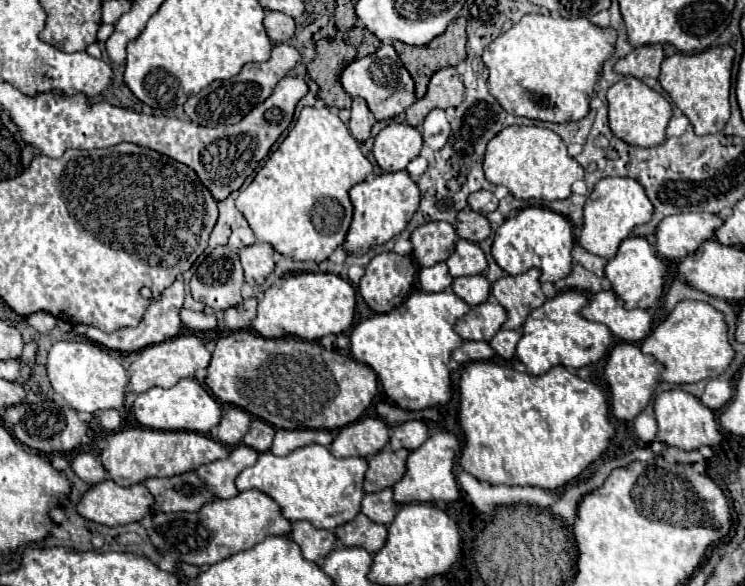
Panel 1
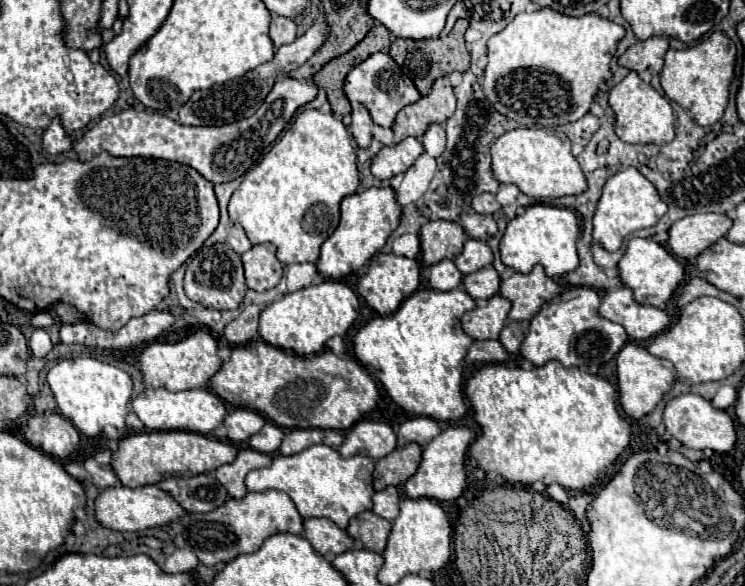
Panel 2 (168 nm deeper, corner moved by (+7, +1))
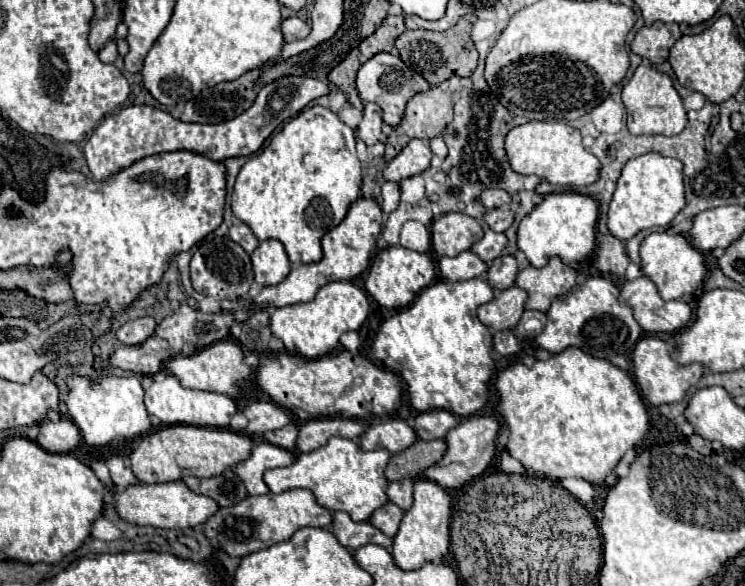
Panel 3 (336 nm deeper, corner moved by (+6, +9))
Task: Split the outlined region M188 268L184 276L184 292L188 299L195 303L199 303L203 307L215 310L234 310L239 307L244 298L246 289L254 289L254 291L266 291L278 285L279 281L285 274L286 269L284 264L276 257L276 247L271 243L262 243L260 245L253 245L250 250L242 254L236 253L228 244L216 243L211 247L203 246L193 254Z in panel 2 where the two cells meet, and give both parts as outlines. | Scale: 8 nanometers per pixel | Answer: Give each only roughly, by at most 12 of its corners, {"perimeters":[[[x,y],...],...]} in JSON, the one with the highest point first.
{"perimeters":[[[203,246],[184,276],[188,299],[234,310],[247,291],[240,254]],[[271,243],[240,254],[247,288],[278,285],[286,272]]]}

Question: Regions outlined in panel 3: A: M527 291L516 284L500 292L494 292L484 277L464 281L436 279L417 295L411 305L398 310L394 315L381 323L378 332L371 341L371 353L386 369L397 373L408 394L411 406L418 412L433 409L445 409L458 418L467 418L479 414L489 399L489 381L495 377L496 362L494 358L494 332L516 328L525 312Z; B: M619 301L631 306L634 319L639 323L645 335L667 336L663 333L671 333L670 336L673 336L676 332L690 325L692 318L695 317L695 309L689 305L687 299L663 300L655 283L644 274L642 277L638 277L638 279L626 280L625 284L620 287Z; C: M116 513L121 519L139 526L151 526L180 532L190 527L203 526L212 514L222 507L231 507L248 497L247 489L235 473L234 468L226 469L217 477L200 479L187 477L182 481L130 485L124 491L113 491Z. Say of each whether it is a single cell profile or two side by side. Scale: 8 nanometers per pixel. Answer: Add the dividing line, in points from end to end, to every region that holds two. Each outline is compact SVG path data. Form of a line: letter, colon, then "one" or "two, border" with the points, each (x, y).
A: two, border (495, 293), (492, 299), (482, 304), (476, 310), (478, 318), (493, 332)
B: one
C: two, border (183, 480), (192, 490), (209, 496), (220, 507)

